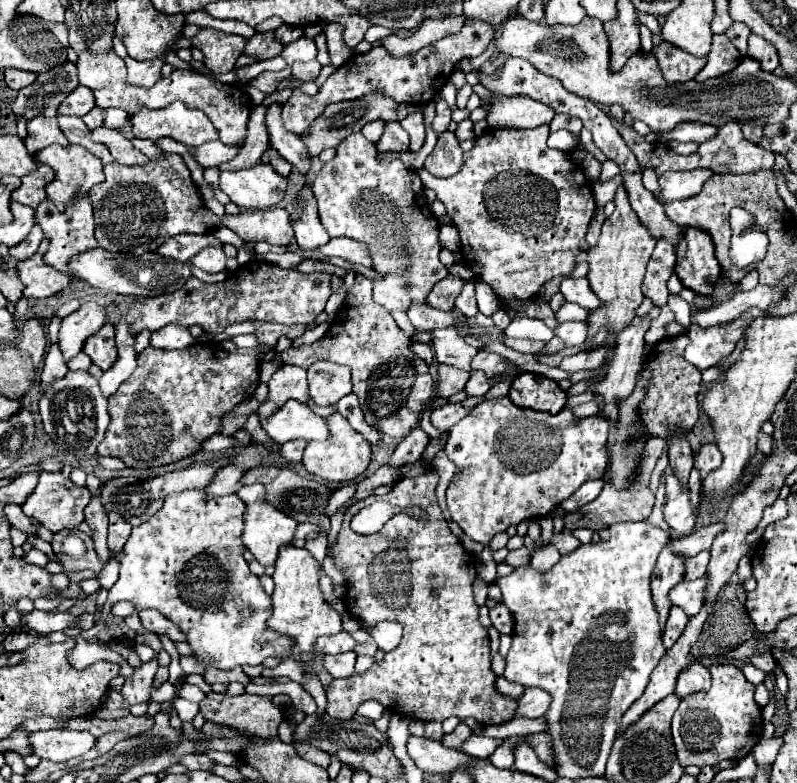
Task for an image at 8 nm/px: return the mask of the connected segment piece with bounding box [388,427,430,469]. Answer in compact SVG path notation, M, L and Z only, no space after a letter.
M416 427L416 429L396 447L396 451L394 451L394 455L392 455L392 459L390 459L388 465L394 467L394 469L400 469L400 467L404 467L404 465L416 463L416 461L422 457L422 453L424 453L428 441L430 441L428 435L426 435L420 427Z

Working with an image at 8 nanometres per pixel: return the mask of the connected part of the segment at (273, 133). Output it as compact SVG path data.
M274 103L268 109L266 115L266 129L270 133L272 149L276 149L288 163L292 163L302 175L308 175L310 171L310 157L308 149L304 149L304 143L298 135L292 135L284 129L282 117L280 117L280 105Z

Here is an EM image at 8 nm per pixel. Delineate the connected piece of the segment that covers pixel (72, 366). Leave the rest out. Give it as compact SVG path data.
M83 351L78 353L76 357L72 358L68 362L68 368L72 371L77 370L87 370L92 365L92 361L88 355L86 355Z

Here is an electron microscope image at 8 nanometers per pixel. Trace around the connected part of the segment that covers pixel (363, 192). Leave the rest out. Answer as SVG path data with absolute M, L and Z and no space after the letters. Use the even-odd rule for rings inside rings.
M352 133L340 145L340 149L336 149L336 157L320 169L312 183L312 191L318 201L320 221L330 237L350 237L368 245L368 253L372 257L372 271L380 275L380 281L374 281L374 301L390 311L396 325L408 337L414 337L418 329L412 327L412 323L408 321L408 305L412 305L412 301L424 303L432 287L448 275L448 269L438 259L442 249L438 243L440 223L432 215L424 199L424 187L420 185L418 173L414 169L408 169L402 159L382 163L376 145L366 141L362 133Z

